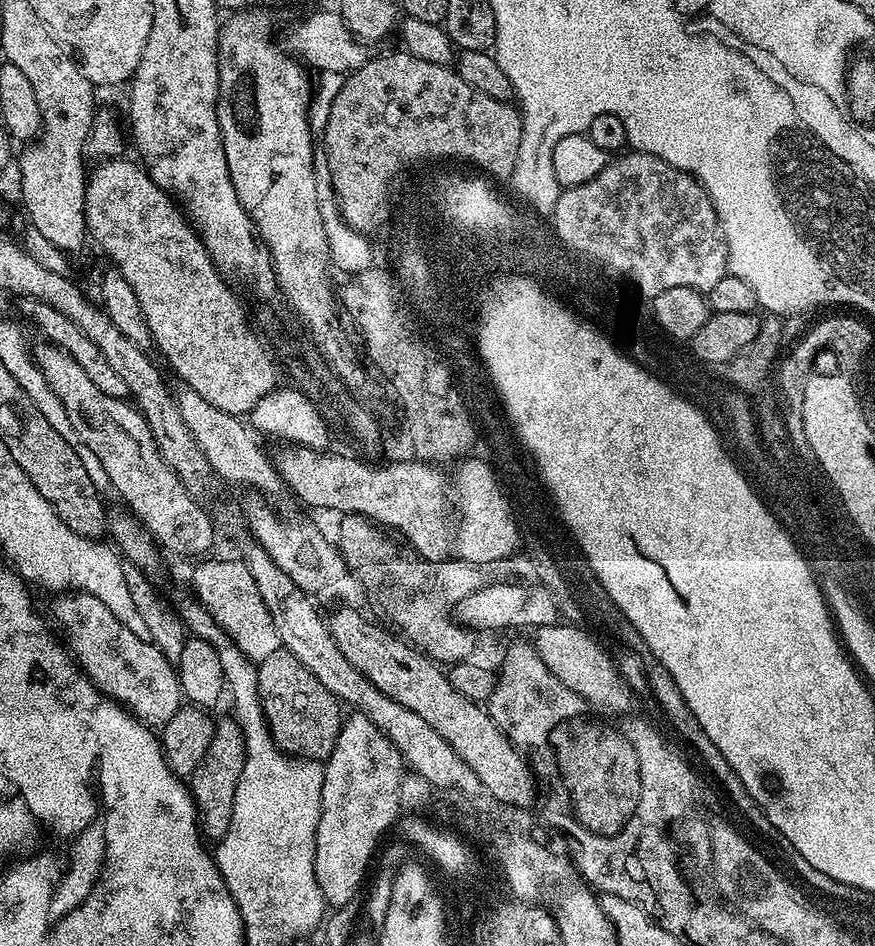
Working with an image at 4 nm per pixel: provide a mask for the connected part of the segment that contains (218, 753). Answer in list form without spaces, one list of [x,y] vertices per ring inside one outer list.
[[[235,718],[217,719],[206,756],[202,758],[190,777],[190,791],[192,800],[196,803],[196,814],[200,830],[209,841],[212,839],[212,842],[219,842],[226,834],[227,827],[230,826],[234,792],[238,787],[238,778],[242,775],[246,760],[246,742],[239,722]]]

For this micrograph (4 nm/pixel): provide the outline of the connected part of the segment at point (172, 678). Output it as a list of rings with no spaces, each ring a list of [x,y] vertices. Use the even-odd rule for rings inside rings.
[[[68,590],[57,596],[60,597],[52,604],[52,616],[57,624],[55,627],[64,631],[63,643],[74,657],[79,671],[83,672],[104,695],[117,704],[124,705],[137,720],[142,720],[149,726],[163,726],[170,722],[175,712],[182,707],[180,678],[173,661],[171,664],[167,660],[169,657],[159,652],[151,640],[134,634],[134,630],[126,630],[126,626],[122,626],[122,622],[118,622],[118,618],[114,618],[114,614],[110,614],[110,610],[89,592]]]

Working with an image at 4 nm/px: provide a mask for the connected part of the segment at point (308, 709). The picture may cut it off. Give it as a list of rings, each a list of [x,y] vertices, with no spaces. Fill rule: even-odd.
[[[283,646],[258,664],[257,678],[265,721],[273,742],[281,751],[291,757],[319,762],[332,753],[342,723],[341,701]]]

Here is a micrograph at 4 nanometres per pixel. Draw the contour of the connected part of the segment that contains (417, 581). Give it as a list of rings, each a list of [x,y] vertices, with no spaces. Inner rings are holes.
[[[316,507],[311,509],[310,519],[312,524],[321,531],[322,538],[330,542],[339,550],[352,575],[360,583],[361,589],[374,598],[375,604],[380,608],[383,616],[381,619],[397,630],[400,638],[407,640],[426,654],[432,654],[435,662],[449,666],[448,664],[468,664],[470,667],[482,672],[499,671],[502,662],[508,653],[507,645],[500,642],[493,631],[478,631],[467,629],[454,621],[455,607],[462,599],[470,597],[474,593],[484,590],[488,585],[486,578],[487,569],[481,565],[468,563],[463,559],[448,557],[445,560],[430,561],[420,559],[414,554],[406,558],[405,554],[388,538],[377,525],[367,517],[350,514],[349,512]]]

